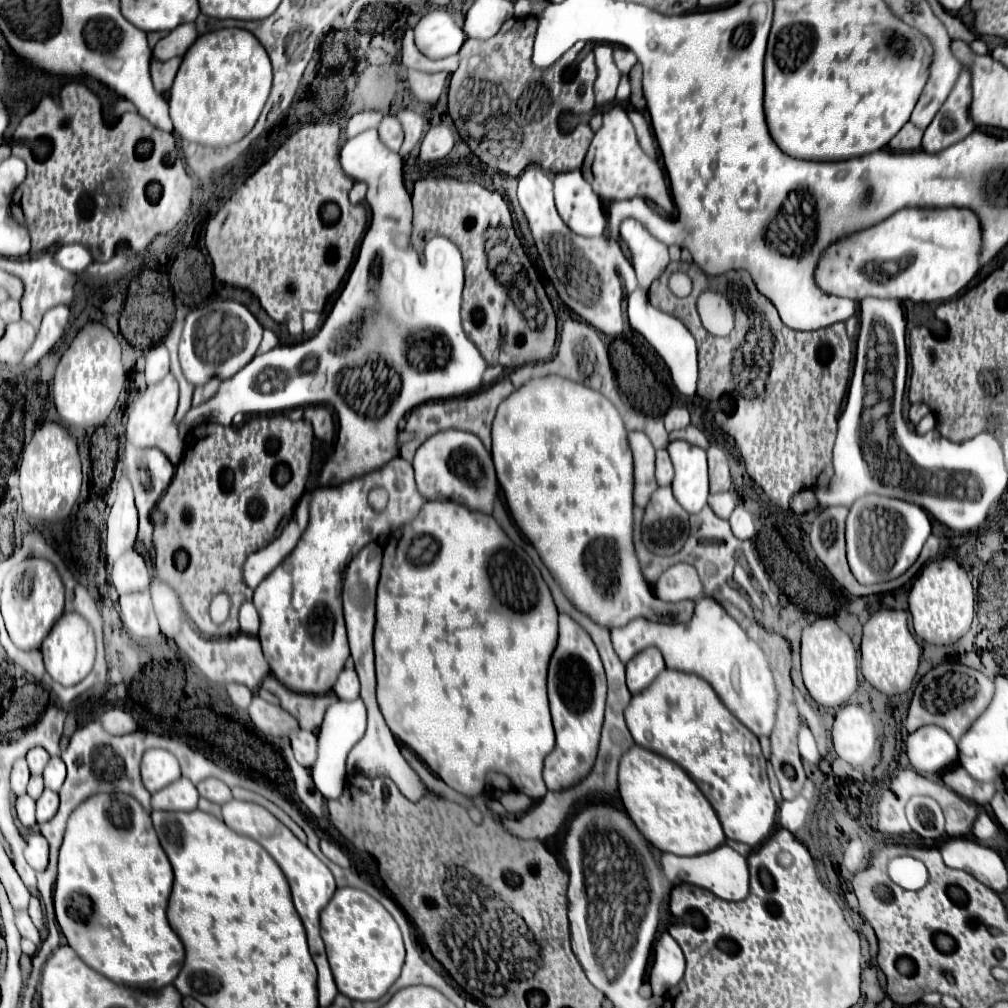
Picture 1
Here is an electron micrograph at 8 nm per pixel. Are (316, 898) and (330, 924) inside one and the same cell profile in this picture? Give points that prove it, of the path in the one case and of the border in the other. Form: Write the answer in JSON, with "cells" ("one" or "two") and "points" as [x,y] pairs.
{"cells":"two","points":[[336,891],[333,898],[327,903],[327,906],[321,911],[320,934],[325,944],[328,962],[339,994]]}

